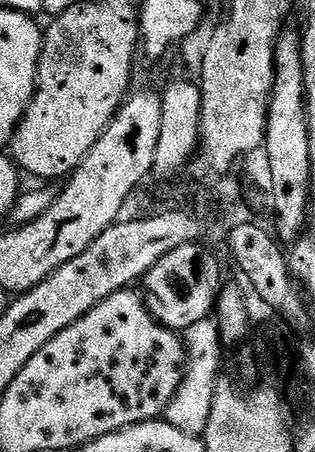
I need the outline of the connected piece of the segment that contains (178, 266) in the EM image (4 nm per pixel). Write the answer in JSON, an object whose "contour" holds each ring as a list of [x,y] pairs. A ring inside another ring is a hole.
{"contour":[[[199,242],[187,243],[174,249],[174,253],[166,253],[166,257],[146,272],[142,280],[142,294],[148,312],[163,327],[177,333],[190,329],[190,325],[209,318],[215,312],[216,299],[226,283],[219,261],[200,246]]]}

